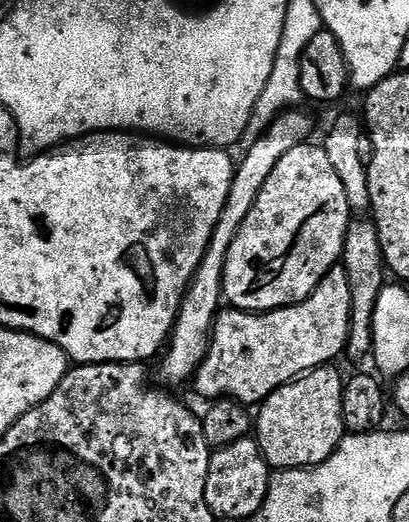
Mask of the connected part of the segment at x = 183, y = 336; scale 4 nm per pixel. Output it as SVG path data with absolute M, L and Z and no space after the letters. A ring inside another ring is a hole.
M291 110L277 116L266 128L265 134L249 145L245 150L246 157L239 159L236 164L232 190L228 190L228 202L224 210L220 210L220 222L216 222L216 230L212 230L212 238L208 242L208 250L196 270L190 286L186 290L186 296L178 308L178 321L174 324L174 330L170 333L168 347L165 349L162 360L162 376L170 384L182 384L191 379L197 373L202 359L210 345L210 333L214 330L214 319L219 314L224 304L222 295L222 279L224 278L224 266L228 258L228 250L240 230L244 226L244 218L248 218L248 210L256 206L256 198L260 198L260 190L264 190L264 182L268 182L268 174L276 170L280 158L296 146L307 143L314 132L314 120L303 110Z

